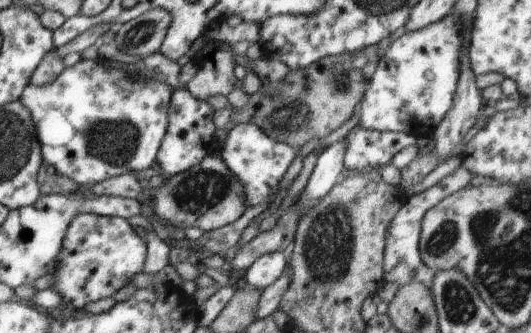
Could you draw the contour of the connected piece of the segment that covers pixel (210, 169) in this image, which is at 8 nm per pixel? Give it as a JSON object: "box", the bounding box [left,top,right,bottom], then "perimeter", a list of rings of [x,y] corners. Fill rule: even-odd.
{"box":[150,149,248,232],"perimeter":[[[217,149],[206,154],[198,165],[170,176],[170,181],[157,189],[150,199],[154,201],[154,216],[162,223],[170,221],[172,227],[178,229],[198,227],[203,232],[234,223],[248,209],[244,203],[244,187],[228,169]]]}

